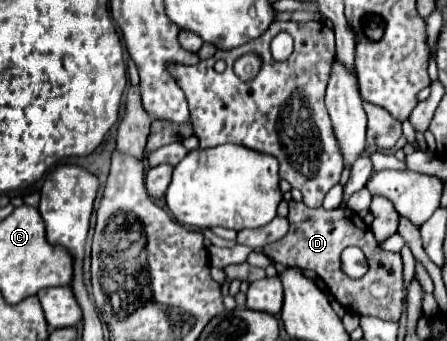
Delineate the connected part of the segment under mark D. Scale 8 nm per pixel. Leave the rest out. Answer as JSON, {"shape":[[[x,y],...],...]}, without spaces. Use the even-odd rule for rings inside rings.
{"shape":[[[291,199],[287,219],[291,225],[289,233],[279,241],[269,243],[269,247],[263,247],[263,253],[267,257],[283,265],[295,265],[295,267],[317,273],[317,277],[327,285],[331,295],[351,313],[371,315],[385,321],[399,321],[401,299],[403,299],[401,255],[381,251],[375,243],[371,229],[363,223],[363,219],[355,211],[341,209],[341,207],[333,211],[325,211],[323,207],[311,209],[303,201]],[[351,245],[359,247],[369,261],[369,271],[359,279],[351,279],[341,269],[341,251]]]}

